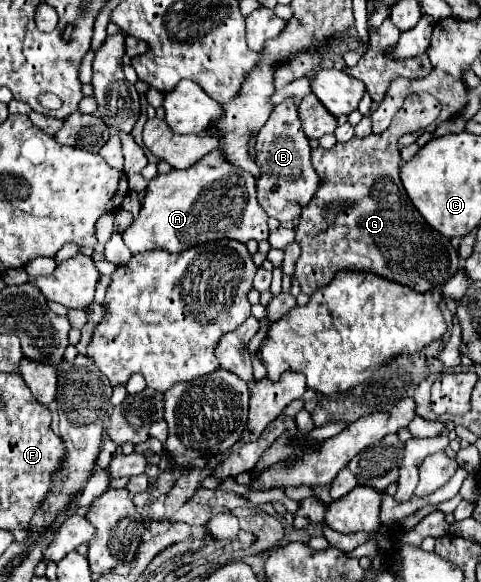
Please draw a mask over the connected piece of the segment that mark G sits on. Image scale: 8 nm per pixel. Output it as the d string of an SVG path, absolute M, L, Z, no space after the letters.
M413 94L405 100L403 108L395 114L391 126L383 134L371 134L367 138L353 136L349 142L337 142L329 150L321 146L311 150L311 162L321 178L321 186L309 206L303 210L297 226L295 242L301 246L301 256L295 264L295 276L301 284L301 292L313 294L315 290L327 286L339 270L373 272L387 280L409 286L417 292L429 292L435 286L443 286L449 278L457 274L457 270L461 268L459 252L453 248L449 238L433 230L413 208L399 180L399 138L403 134L423 130L423 126L431 126L439 116L439 110L441 104L431 94Z

